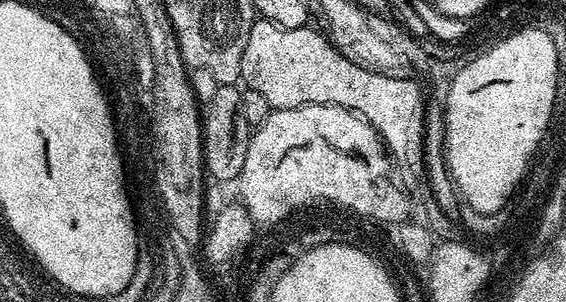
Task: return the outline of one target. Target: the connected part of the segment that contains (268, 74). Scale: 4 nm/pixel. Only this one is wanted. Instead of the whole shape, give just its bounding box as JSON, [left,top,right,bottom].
[241,18,425,180]

